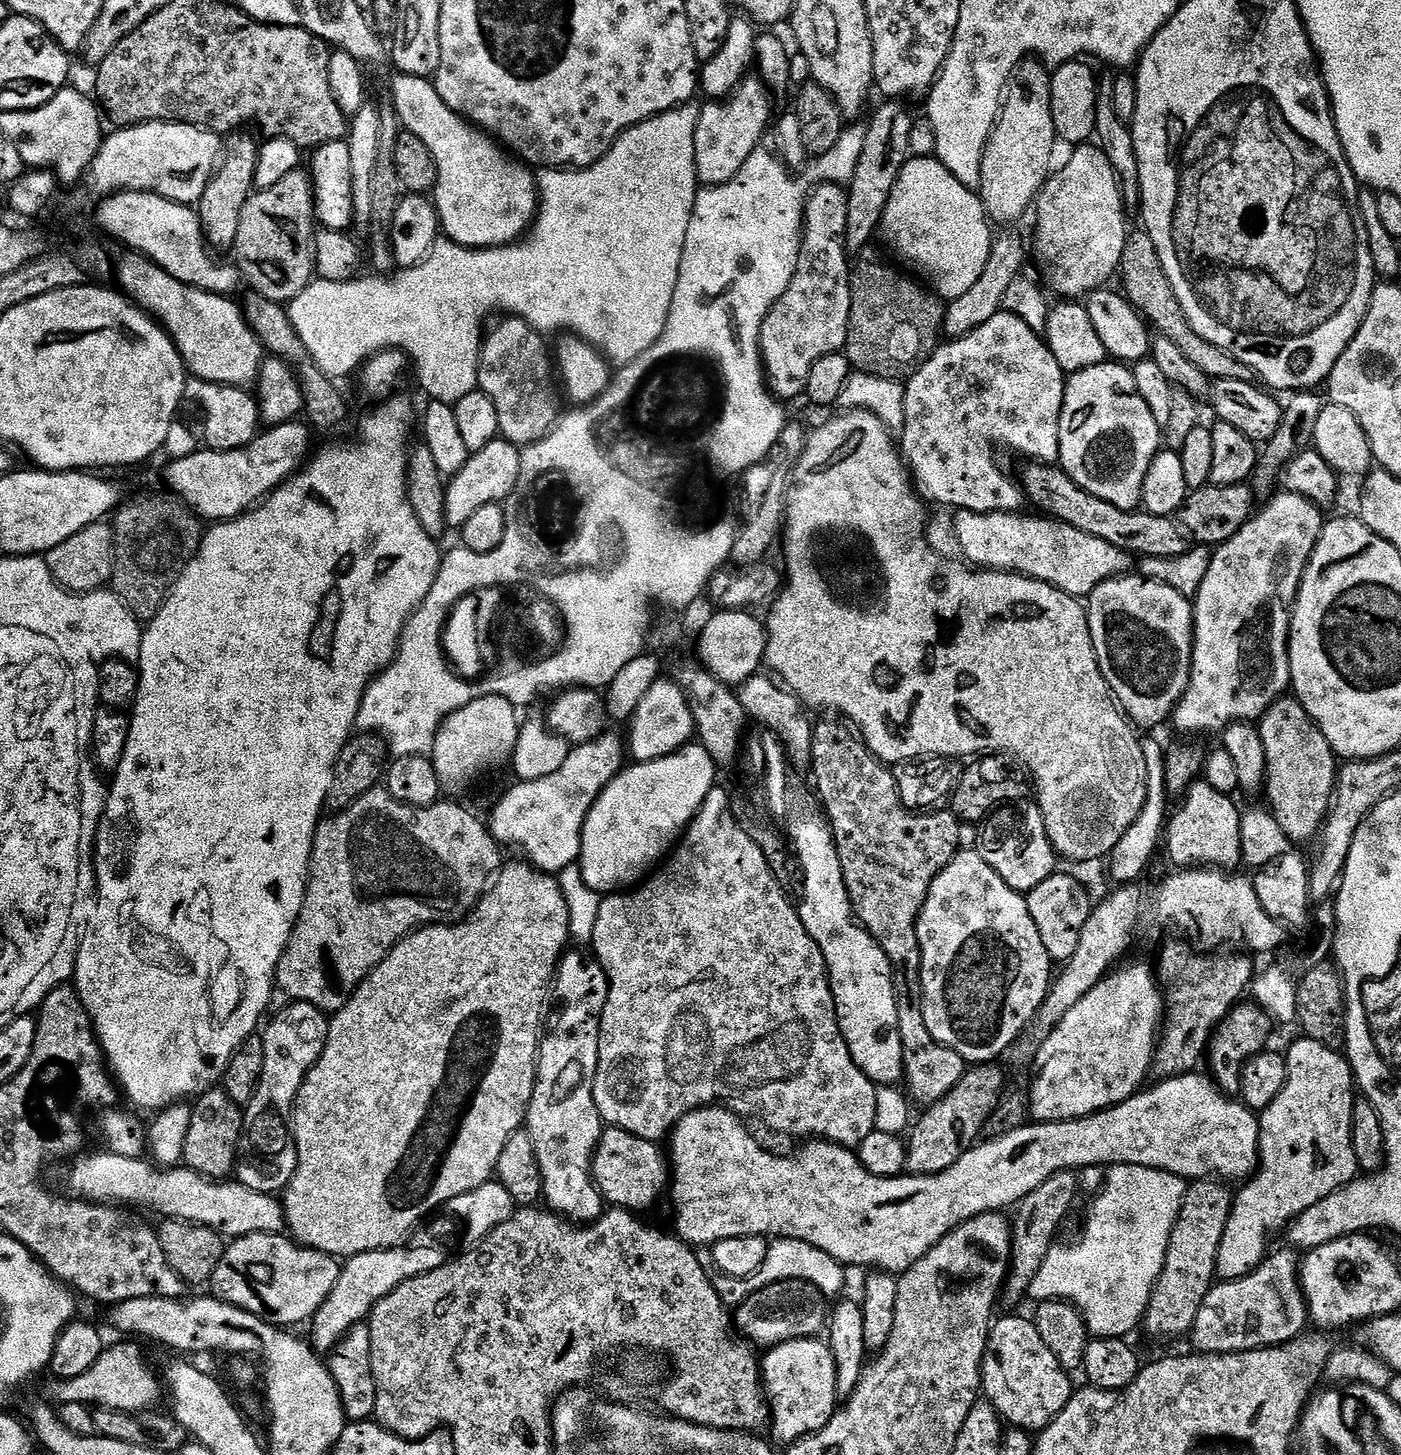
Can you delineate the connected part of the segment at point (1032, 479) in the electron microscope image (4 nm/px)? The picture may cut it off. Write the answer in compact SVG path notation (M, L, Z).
M1039 462L1025 465L1018 475L1018 483L1027 503L1037 504L1041 513L1055 518L1059 523L1074 526L1082 530L1082 534L1102 538L1102 542L1110 542L1110 546L1118 546L1136 558L1174 558L1188 551L1189 537L1173 517L1155 516L1143 510L1118 510L1118 506L1110 506L1110 502L1102 502L1102 498L1094 498L1094 494L1079 488L1059 466Z

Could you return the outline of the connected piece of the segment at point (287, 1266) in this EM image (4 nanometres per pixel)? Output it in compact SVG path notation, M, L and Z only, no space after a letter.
M259 1232L249 1236L235 1237L225 1247L224 1257L218 1262L210 1281L210 1288L219 1299L226 1304L233 1304L243 1312L259 1316L269 1324L292 1326L311 1321L316 1311L326 1302L326 1298L334 1290L340 1277L341 1265L333 1257L313 1248L305 1248L287 1235L273 1235L271 1232Z

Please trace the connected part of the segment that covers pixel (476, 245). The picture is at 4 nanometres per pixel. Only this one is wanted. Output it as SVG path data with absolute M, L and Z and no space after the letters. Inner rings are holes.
M467 120L460 124L460 132L452 132L452 136L424 136L422 142L429 146L436 144L436 140L440 140L440 148L430 148L430 154L436 152L434 203L443 235L473 250L521 239L538 207L538 184L527 172L529 169L509 155L491 135ZM444 140L452 140L452 148L444 148Z

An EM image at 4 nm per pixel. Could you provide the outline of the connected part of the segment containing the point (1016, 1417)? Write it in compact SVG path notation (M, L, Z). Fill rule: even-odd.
M1004 1316L988 1333L988 1349L980 1365L982 1396L995 1408L1005 1425L1029 1434L1039 1434L1070 1402L1073 1377L1050 1354L1035 1323L1024 1316Z

